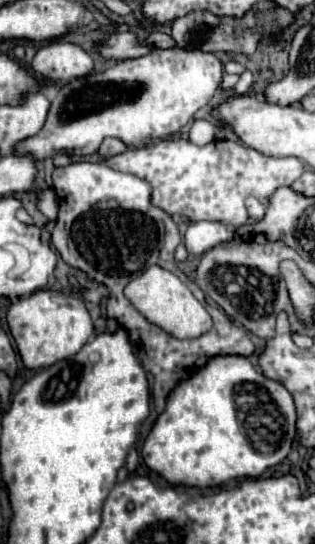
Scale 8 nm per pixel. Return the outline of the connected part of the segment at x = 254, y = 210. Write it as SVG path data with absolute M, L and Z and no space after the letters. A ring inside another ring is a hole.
M254 197L246 199L246 209L248 209L248 215L252 219L256 219L256 221L260 221L264 217L264 211L266 211L266 207L258 199L254 199Z

